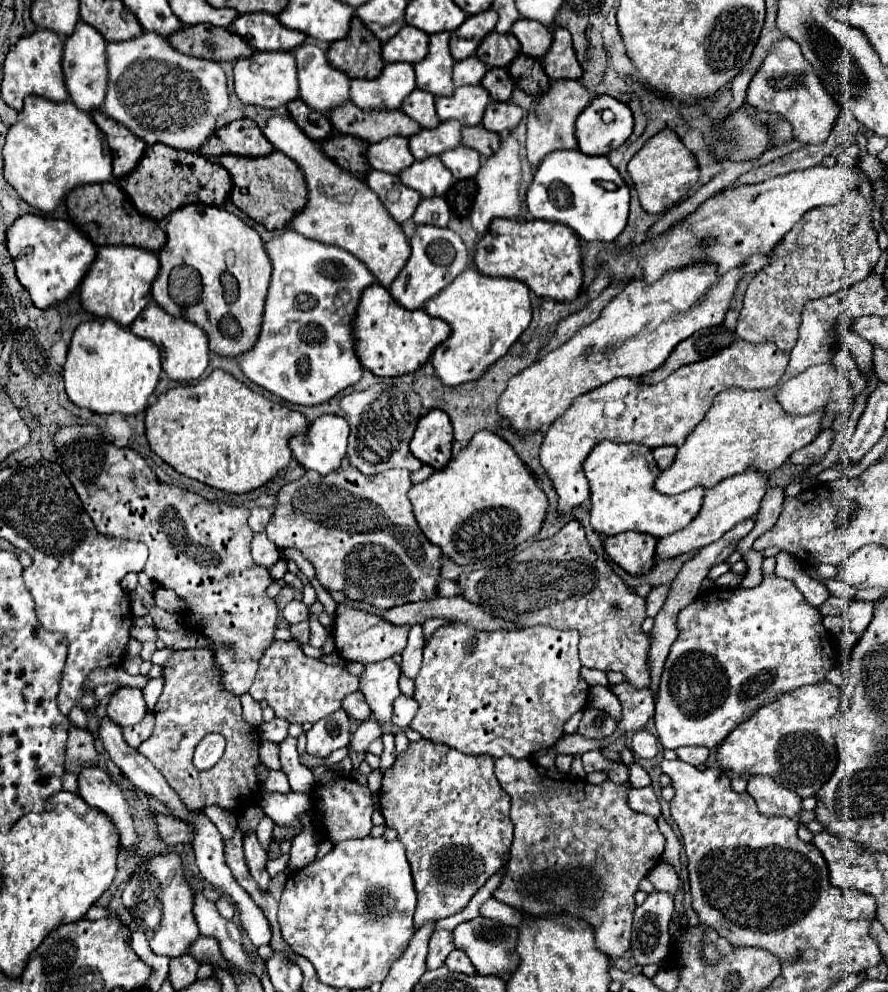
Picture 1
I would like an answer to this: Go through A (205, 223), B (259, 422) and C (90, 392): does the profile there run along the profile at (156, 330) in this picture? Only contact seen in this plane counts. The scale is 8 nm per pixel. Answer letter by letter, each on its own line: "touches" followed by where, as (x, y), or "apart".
A: touches (186, 319)
B: touches (189, 382)
C: touches (152, 341)

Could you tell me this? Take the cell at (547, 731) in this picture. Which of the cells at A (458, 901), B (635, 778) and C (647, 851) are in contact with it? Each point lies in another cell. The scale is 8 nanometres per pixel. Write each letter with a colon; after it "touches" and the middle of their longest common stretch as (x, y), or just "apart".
A: touches (456, 748)
B: apart
C: touches (513, 757)

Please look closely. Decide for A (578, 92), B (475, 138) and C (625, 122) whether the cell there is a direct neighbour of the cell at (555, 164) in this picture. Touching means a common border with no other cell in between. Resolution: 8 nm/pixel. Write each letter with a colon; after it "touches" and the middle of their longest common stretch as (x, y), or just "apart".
A: touches (553, 151)
B: apart
C: touches (590, 154)

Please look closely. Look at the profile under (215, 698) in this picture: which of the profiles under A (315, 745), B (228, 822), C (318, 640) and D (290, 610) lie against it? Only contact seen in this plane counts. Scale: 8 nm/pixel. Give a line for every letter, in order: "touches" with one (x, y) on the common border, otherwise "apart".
A: apart
B: touches (221, 807)
C: apart
D: apart

